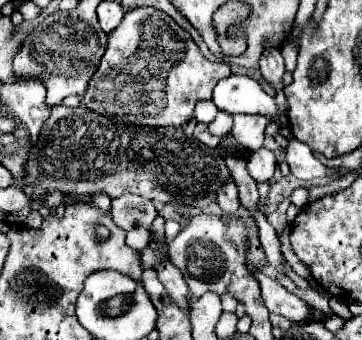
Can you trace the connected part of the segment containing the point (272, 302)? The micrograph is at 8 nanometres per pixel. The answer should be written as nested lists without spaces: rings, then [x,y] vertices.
[[[255,271],[253,275],[261,285],[261,301],[269,309],[269,313],[279,313],[295,323],[299,323],[307,317],[309,311],[307,311],[307,303],[303,299],[289,293],[279,281],[263,275],[261,271]]]

